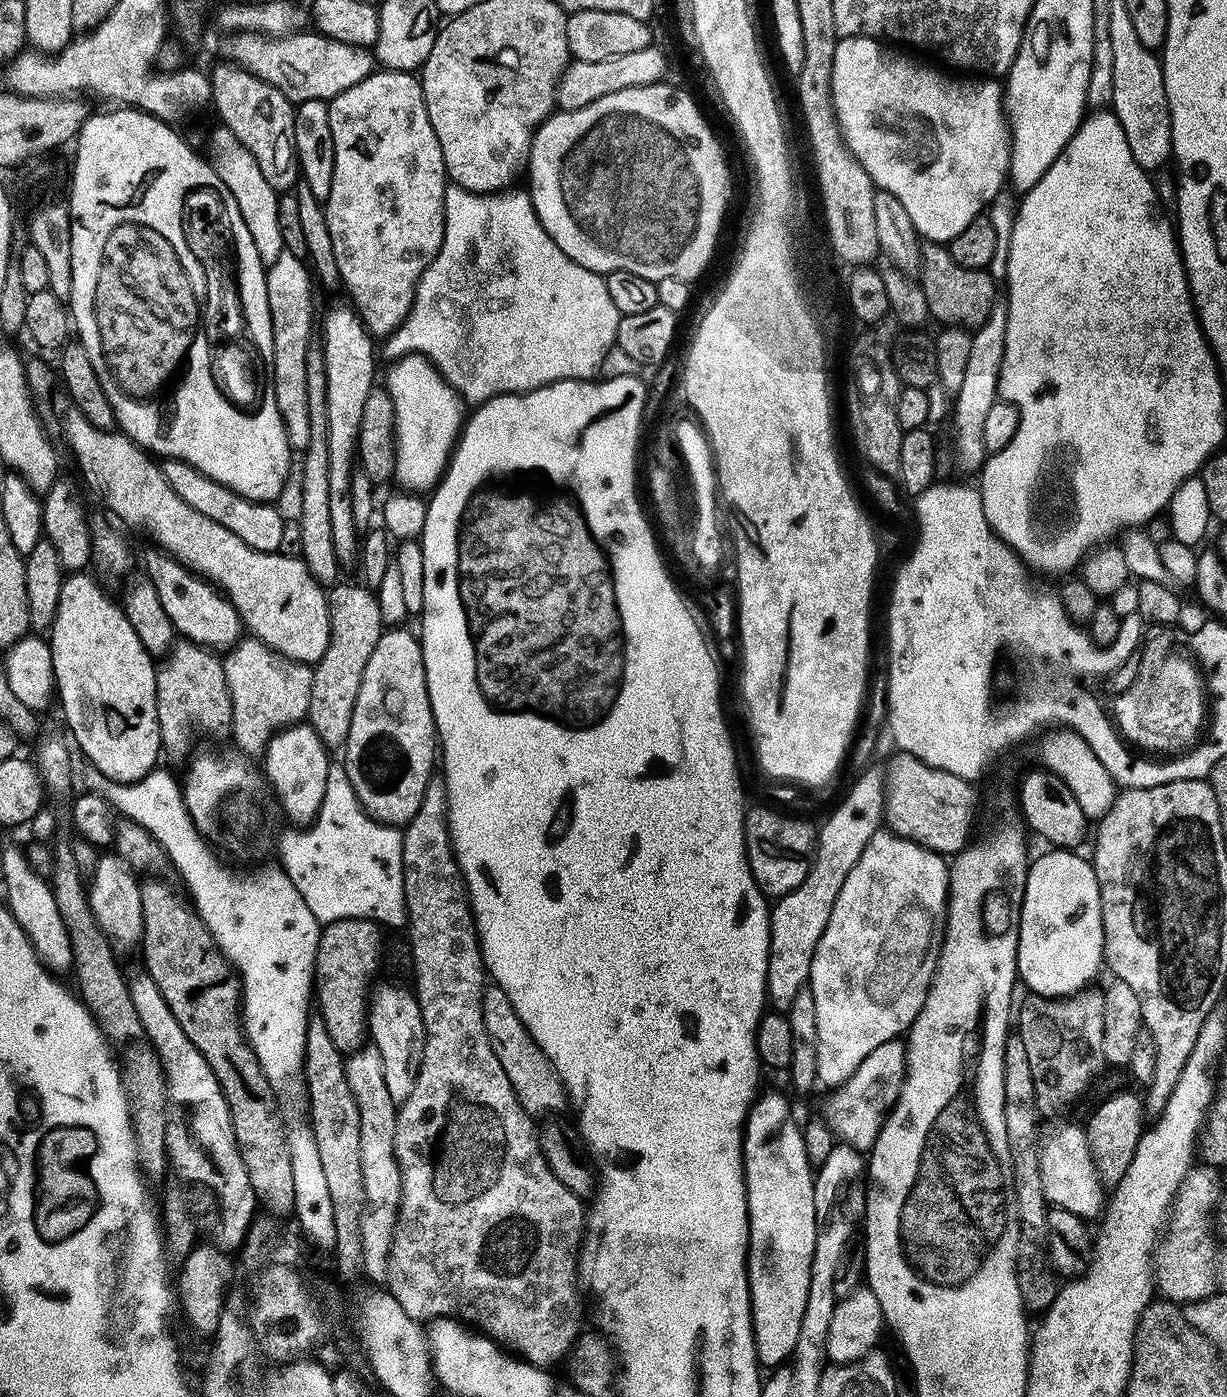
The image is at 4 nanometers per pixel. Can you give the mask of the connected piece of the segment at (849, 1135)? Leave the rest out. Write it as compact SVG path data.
M903 1039L882 1042L882 1046L866 1054L866 1062L862 1062L862 1066L858 1066L858 1070L854 1070L854 1074L833 1091L836 1093L824 1104L822 1119L830 1126L837 1141L849 1144L861 1154L873 1148L880 1136L880 1127L900 1096L905 1063L906 1044Z

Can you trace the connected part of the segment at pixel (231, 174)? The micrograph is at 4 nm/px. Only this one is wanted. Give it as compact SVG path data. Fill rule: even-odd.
M216 126L208 140L206 156L218 178L222 178L226 190L234 194L234 202L238 202L238 210L242 210L242 222L246 222L246 230L250 230L254 246L258 246L260 259L270 262L278 258L278 254L284 251L282 233L278 231L278 193L272 189L270 182L266 182L266 178L262 178L262 170L254 154L250 154L250 150L246 150L246 146L234 138L231 130Z

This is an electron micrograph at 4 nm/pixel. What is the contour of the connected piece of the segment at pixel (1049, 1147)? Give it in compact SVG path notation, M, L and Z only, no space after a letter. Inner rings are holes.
M1056 1124L1048 1129L1045 1127L1039 1137L1039 1149L1042 1190L1047 1203L1069 1216L1099 1217L1106 1207L1106 1188L1090 1154L1087 1131L1076 1124Z

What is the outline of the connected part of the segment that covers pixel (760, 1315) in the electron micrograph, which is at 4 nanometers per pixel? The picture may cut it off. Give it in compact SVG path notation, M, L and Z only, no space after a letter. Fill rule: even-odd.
M780 1092L757 1095L744 1121L744 1181L748 1195L748 1289L752 1299L752 1333L757 1361L775 1370L796 1351L806 1294L810 1292L810 1266L814 1262L814 1166L808 1160L801 1125L792 1121L792 1108Z

